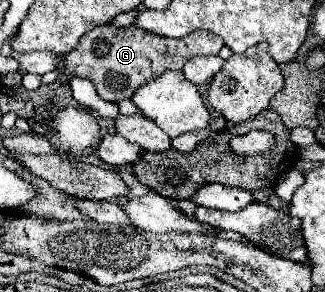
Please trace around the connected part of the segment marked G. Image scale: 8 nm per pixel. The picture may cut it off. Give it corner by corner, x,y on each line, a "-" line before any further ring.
103,25
81,37
79,45
63,57
63,67
73,77
85,77
93,81
97,95
103,101
117,103
121,99
131,99
141,85
157,79
167,69
183,69
191,57
217,55
221,47
223,39
209,31
193,31
181,39
171,39
141,31
139,27
115,29
111,25

